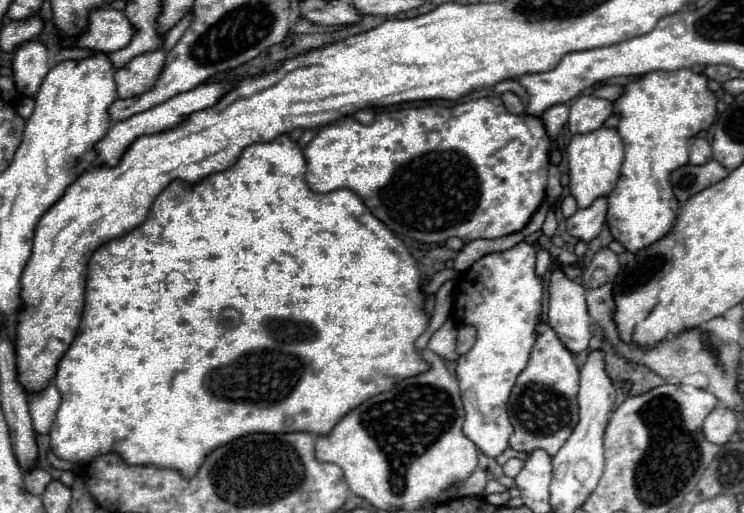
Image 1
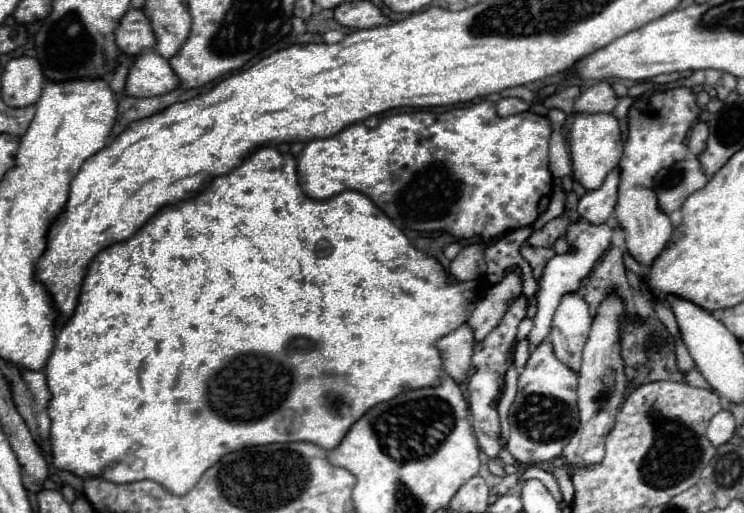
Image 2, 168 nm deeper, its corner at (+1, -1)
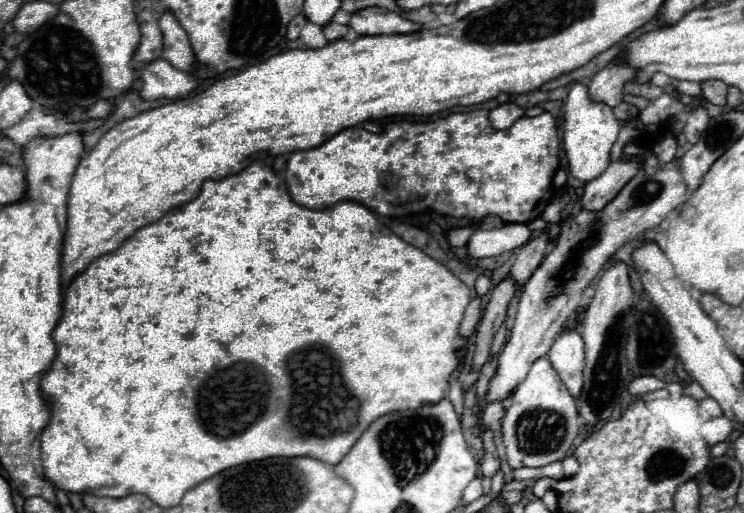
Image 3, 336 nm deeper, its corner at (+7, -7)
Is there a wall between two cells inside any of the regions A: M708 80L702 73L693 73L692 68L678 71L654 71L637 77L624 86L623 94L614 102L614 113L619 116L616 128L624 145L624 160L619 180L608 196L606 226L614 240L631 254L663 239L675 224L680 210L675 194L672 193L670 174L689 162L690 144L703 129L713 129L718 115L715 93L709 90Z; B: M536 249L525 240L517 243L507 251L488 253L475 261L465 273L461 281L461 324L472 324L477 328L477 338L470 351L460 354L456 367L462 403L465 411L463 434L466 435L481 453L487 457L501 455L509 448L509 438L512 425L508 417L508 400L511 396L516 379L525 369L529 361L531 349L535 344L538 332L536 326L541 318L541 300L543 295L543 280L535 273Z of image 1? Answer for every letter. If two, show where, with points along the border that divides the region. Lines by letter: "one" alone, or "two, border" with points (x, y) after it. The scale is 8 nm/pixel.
A: one
B: one

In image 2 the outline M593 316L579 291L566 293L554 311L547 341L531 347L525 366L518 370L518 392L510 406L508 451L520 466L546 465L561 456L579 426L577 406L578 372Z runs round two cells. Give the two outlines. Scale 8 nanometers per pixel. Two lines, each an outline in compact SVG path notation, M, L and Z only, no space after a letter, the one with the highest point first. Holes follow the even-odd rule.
M579 291L566 293L554 311L547 341L552 344L556 358L578 373L582 352L591 330L593 316Z
M549 341L531 347L525 366L518 370L518 392L510 406L510 436L508 451L520 466L546 465L561 456L579 426L577 384L579 377L574 370L556 358Z

